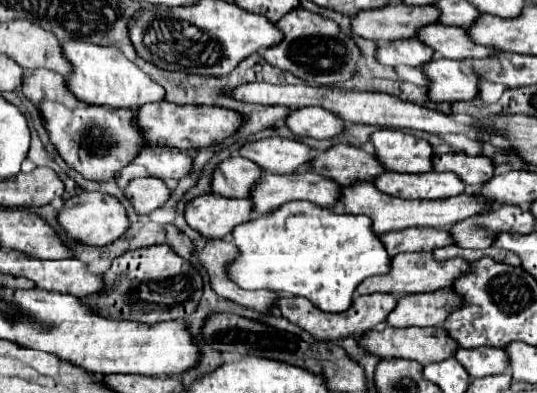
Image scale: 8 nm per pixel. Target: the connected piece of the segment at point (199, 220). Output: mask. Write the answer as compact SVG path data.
M217 194L195 196L185 206L187 224L205 238L223 238L231 230L247 222L251 214L251 200L247 198L221 198Z

